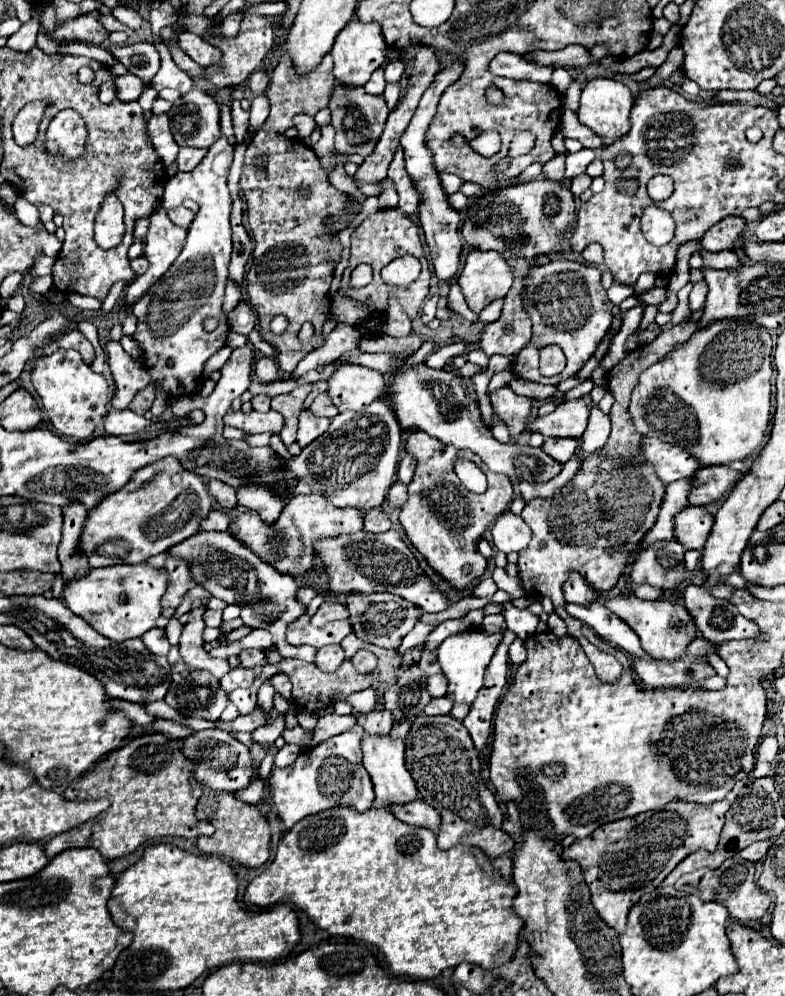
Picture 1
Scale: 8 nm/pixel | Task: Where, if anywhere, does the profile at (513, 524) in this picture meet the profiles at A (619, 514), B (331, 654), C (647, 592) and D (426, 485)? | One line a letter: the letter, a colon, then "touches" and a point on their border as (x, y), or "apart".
A: touches (531, 532)
B: apart
C: apart
D: touches (497, 517)

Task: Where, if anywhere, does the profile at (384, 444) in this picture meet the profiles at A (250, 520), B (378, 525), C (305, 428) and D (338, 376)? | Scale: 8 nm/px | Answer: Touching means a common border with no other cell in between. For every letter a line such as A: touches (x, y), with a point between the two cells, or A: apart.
A: touches (329, 501)
B: touches (373, 508)
C: touches (318, 437)
D: touches (361, 409)

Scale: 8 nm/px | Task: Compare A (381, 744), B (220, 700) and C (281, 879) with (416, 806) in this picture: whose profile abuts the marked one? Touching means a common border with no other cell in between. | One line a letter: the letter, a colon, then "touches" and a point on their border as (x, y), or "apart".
A: touches (402, 802)
B: apart
C: touches (409, 823)

